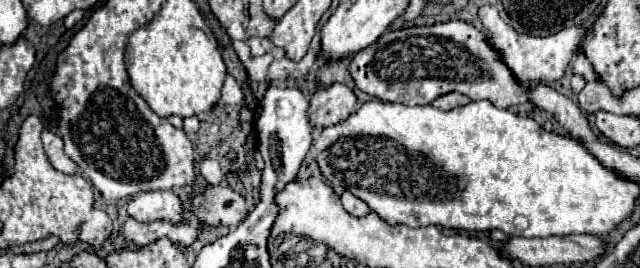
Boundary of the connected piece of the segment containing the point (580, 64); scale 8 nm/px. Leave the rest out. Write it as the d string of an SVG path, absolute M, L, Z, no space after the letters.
M578 55L576 61L572 63L572 71L576 75L582 75L584 79L596 79L596 71L592 69L592 65L588 63L588 59L584 55Z

